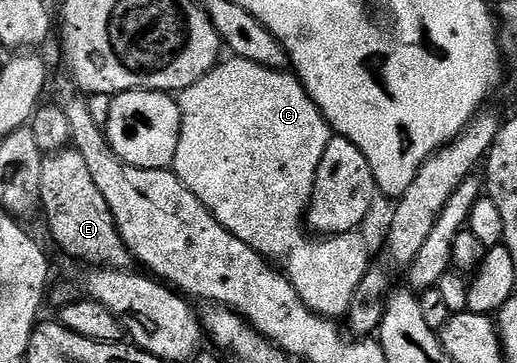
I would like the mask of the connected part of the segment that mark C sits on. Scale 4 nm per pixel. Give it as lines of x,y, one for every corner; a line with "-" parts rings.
231,56
229,60
223,60
219,63
213,71
208,75
204,75
204,79
200,79
200,83
192,83
192,87
188,87
183,93
177,94
176,100
180,107
182,126
180,127
180,143
176,147
172,171
184,183
184,187
188,187
188,191
192,191
192,195
196,195
196,199
200,199
200,203
204,203
204,207
208,207
208,211
212,216
228,231
232,231
232,235
236,235
236,239
248,243
248,247
252,247
257,253
261,253
263,257
281,266
286,276
290,278
292,287
300,295
302,302
313,313
327,319
345,318
354,298
356,287
360,287
364,275
372,265
370,253
366,250
366,241
364,238
358,237
362,235
357,232
323,239
321,236
311,235
304,224
308,217
310,196
314,190
316,171
320,167
320,159
324,159
324,147
328,147
332,136
330,124
324,119
324,115
318,110
316,103
308,95
308,91
302,86
302,82
298,80
293,72
270,69
267,65
252,63
248,59
240,59
236,56

